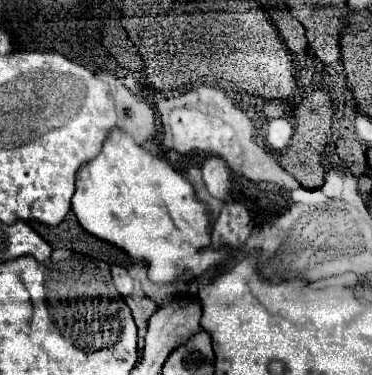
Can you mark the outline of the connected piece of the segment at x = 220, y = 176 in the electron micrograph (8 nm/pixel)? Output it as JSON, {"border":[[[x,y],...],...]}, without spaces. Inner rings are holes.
{"border":[[[208,156],[202,164],[202,182],[214,198],[224,200],[230,190],[230,170],[218,156]]]}

